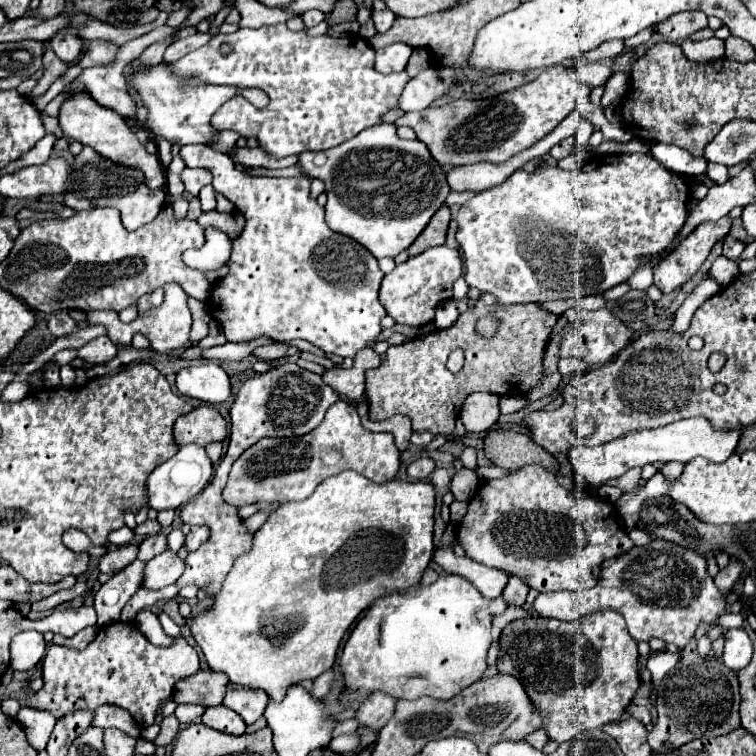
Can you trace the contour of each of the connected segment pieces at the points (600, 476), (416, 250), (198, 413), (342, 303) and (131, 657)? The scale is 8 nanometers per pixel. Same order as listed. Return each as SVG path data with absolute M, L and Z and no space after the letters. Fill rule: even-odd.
M701 416L697 418L687 418L679 420L675 424L655 428L655 430L643 430L643 432L631 432L623 436L623 440L613 440L611 444L601 444L597 448L585 448L585 446L575 446L568 451L568 459L573 472L585 478L591 486L601 486L609 478L619 478L623 476L629 468L633 466L645 466L653 462L683 462L687 464L689 460L703 456L711 462L723 462L727 460L739 442L741 432L715 432L707 420Z
M443 206L433 218L431 224L427 224L427 228L419 234L419 238L413 242L413 246L407 250L409 256L421 254L423 250L431 248L431 246L441 246L445 244L445 234L447 234L447 226L451 220L451 212L447 206Z
M197 406L195 412L179 416L173 426L173 440L177 446L185 444L207 446L209 442L223 442L225 436L227 422L211 406Z
M203 144L181 146L179 154L189 168L211 170L213 188L231 200L247 220L243 232L231 240L227 276L213 284L211 300L207 300L211 318L219 322L229 342L253 340L259 336L269 336L277 342L303 338L327 354L353 358L369 342L377 340L381 318L385 316L385 308L377 300L383 272L367 248L349 236L333 232L325 224L323 208L309 198L311 182L307 178L251 178L233 166L229 154Z
M109 624L99 628L95 640L81 652L67 650L63 646L51 644L45 658L43 658L43 688L35 694L27 696L27 706L35 710L47 710L55 718L63 718L69 712L75 710L97 710L103 704L113 704L123 710L127 710L139 726L151 726L155 722L159 706L173 696L173 688L181 678L187 678L199 670L199 656L197 652L187 644L185 638L177 638L173 646L159 648L153 646L135 624Z

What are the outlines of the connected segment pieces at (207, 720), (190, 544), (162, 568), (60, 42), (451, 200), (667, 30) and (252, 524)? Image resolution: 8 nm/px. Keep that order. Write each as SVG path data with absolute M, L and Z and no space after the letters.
M225 706L207 708L207 712L201 716L201 722L213 730L219 730L219 732L225 732L231 736L241 736L241 734L245 734L245 728L247 728L243 718Z
M193 526L191 528L191 532L185 536L185 548L187 548L187 552L193 552L193 550L197 550L201 544L203 544L203 540L207 538L207 528L199 528L199 526Z
M165 550L163 554L155 556L153 560L149 560L145 564L141 588L161 590L161 588L177 582L181 572L183 572L183 560L175 552Z
M57 34L49 44L51 44L53 52L67 64L73 64L85 50L83 40L75 34Z
M450 192L449 196L445 200L445 204L450 207L452 205L462 206L465 202L469 201L476 194L473 192Z
M691 10L691 12L677 12L677 14L669 16L655 30L665 40L681 44L683 40L687 40L691 34L695 34L701 28L707 28L707 16L703 12L699 12L699 10Z
M271 510L269 512L257 512L257 514L253 514L251 518L247 518L245 520L245 524L247 524L247 528L249 528L249 532L257 532L261 526L263 526L263 522L267 520L267 516L271 514Z

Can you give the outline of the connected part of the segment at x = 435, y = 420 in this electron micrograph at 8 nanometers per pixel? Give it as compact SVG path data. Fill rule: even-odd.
M481 294L481 298L475 302L473 308L463 312L453 328L437 330L433 334L413 338L401 346L389 346L387 354L383 356L383 362L379 368L367 372L367 398L369 398L369 418L371 420L387 420L395 414L403 414L411 418L413 432L431 432L431 434L443 434L451 436L455 430L455 422L459 416L459 410L465 402L465 398L473 392L491 392L497 396L525 396L531 392L533 386L541 382L543 376L543 358L545 358L545 346L549 340L549 334L557 322L557 314L551 314L541 308L541 304L511 304L499 308L499 326L491 338L485 338L475 332L477 320L483 318L491 306L497 304L497 298L493 294ZM461 348L465 352L465 364L457 374L451 374L445 368L445 362L449 354Z

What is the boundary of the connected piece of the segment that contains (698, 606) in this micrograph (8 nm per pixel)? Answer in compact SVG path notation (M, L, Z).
M655 538L649 546L635 546L631 552L603 562L603 580L599 580L595 588L539 594L533 608L539 616L565 622L573 622L601 610L615 610L625 618L629 634L637 642L655 636L677 646L687 646L701 622L717 622L725 612L725 604L727 602L719 596L713 578L707 574L703 556Z

